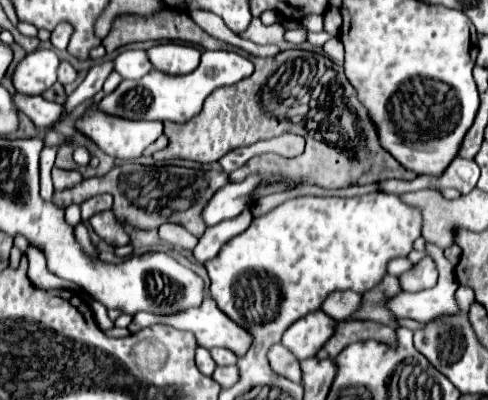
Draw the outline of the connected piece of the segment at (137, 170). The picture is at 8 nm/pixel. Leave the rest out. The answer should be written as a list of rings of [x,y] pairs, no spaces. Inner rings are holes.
[[[124,162],[122,166],[112,168],[102,178],[88,178],[82,180],[78,186],[70,190],[62,190],[54,194],[54,204],[60,208],[66,208],[70,204],[82,204],[84,200],[96,196],[96,194],[112,194],[114,196],[114,214],[120,220],[128,220],[130,224],[138,228],[158,228],[164,222],[174,222],[184,226],[190,234],[200,238],[206,232],[206,224],[202,220],[202,210],[206,202],[210,202],[212,194],[218,192],[224,184],[244,180],[248,176],[248,164],[232,172],[228,176],[226,172],[216,170],[196,170],[196,168],[178,168],[178,166],[142,166],[134,162]]]

